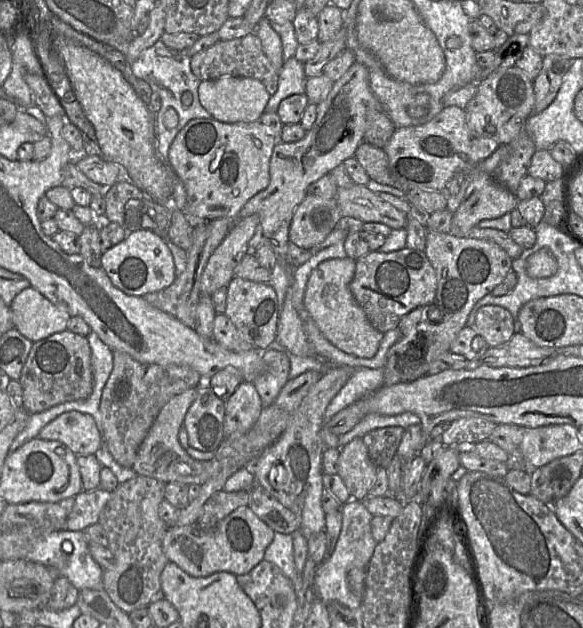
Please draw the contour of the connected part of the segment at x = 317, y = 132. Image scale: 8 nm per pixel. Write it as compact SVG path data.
M355 62L339 80L334 82L327 98L317 105L316 121L304 138L293 143L278 142L275 145L270 159L269 185L250 198L234 220L235 222L250 215L258 215L260 218L260 223L249 241L248 253L254 254L258 248L267 245L277 255L278 263L286 264L286 253L290 242L289 227L297 206L308 194L309 186L341 165L346 159L355 156L357 147L363 142L366 126L372 119L372 114L379 111L384 110L370 88L368 68L364 64Z

